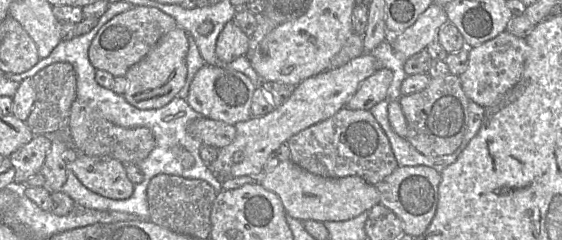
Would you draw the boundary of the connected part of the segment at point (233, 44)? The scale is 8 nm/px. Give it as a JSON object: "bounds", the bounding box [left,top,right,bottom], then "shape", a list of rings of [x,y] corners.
{"bounds":[216,21,250,65],"shape":[[[228,21],[216,42],[219,64],[227,65],[240,56],[249,56],[250,37],[233,21]]]}

